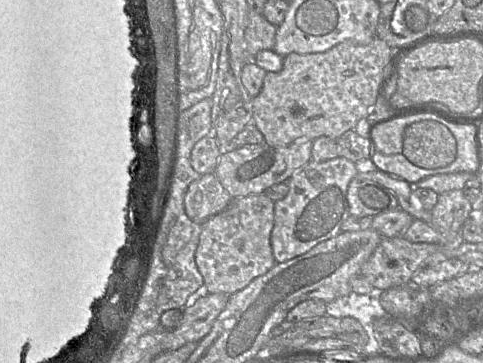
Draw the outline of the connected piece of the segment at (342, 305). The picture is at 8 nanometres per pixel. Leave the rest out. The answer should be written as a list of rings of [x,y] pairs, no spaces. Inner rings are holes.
[[[375,289],[369,294],[356,294],[351,291],[346,296],[327,303],[326,315],[354,318],[369,334],[372,334],[373,325],[377,320],[389,316],[381,306],[379,292]]]

